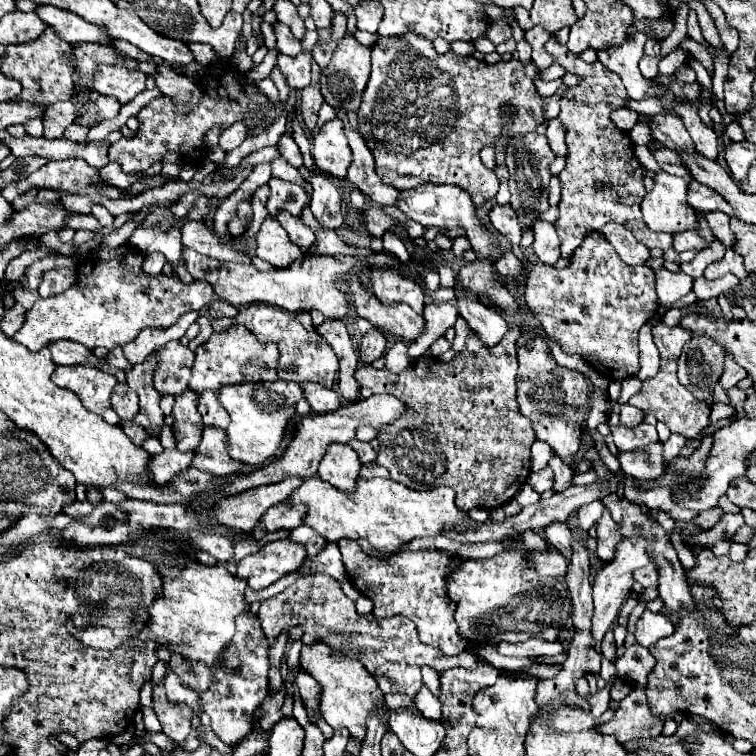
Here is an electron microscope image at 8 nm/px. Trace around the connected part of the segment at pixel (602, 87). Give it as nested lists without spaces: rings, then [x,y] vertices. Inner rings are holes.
[[[555,36],[549,38],[545,50],[551,56],[555,56],[555,62],[561,64],[567,72],[583,76],[583,82],[579,86],[569,88],[567,94],[561,98],[561,114],[559,114],[559,118],[567,126],[567,148],[569,148],[567,166],[559,174],[563,192],[559,200],[559,220],[555,222],[557,234],[561,238],[561,256],[563,258],[571,256],[589,232],[599,230],[607,222],[623,224],[647,248],[661,248],[661,250],[671,248],[673,240],[671,234],[651,232],[643,224],[643,216],[639,210],[639,204],[645,194],[643,168],[635,158],[631,138],[625,132],[617,130],[609,118],[609,114],[621,108],[623,100],[627,98],[621,78],[615,72],[607,70],[601,62],[595,64],[583,62],[577,54],[559,44]]]

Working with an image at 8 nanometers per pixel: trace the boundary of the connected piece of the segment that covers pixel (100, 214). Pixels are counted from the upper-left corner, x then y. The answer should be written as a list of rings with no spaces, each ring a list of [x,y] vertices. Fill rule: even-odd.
[[[93,204],[91,214],[93,214],[105,228],[111,228],[111,224],[113,224],[113,216],[107,212],[105,206],[101,206],[101,204]]]

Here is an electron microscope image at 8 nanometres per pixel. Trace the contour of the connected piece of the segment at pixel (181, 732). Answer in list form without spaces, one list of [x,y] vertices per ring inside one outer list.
[[[163,684],[153,688],[153,710],[161,722],[161,732],[169,736],[177,746],[185,746],[185,740],[191,732],[193,710],[187,704],[169,702]]]

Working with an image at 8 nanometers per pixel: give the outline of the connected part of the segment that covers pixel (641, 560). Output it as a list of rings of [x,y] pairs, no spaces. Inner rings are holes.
[[[633,536],[633,538],[623,538],[617,544],[615,550],[615,560],[607,562],[595,576],[593,580],[593,604],[595,604],[595,612],[593,612],[593,626],[591,626],[591,634],[593,634],[593,642],[591,646],[595,646],[597,642],[603,640],[605,632],[611,628],[611,624],[617,620],[617,614],[621,610],[621,602],[627,600],[631,596],[631,586],[633,586],[633,572],[637,568],[643,568],[649,560],[647,556],[647,546],[651,546],[649,540]]]

